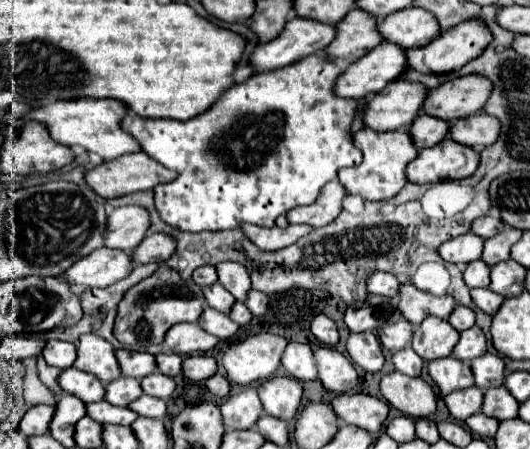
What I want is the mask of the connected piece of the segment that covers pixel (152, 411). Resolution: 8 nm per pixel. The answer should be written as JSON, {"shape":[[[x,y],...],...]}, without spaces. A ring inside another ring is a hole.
{"shape":[[[143,394],[135,402],[131,402],[129,408],[135,410],[139,416],[145,416],[145,418],[159,418],[159,420],[163,420],[165,414],[167,414],[167,404],[163,400],[159,400],[159,398],[151,398],[147,394]]]}

